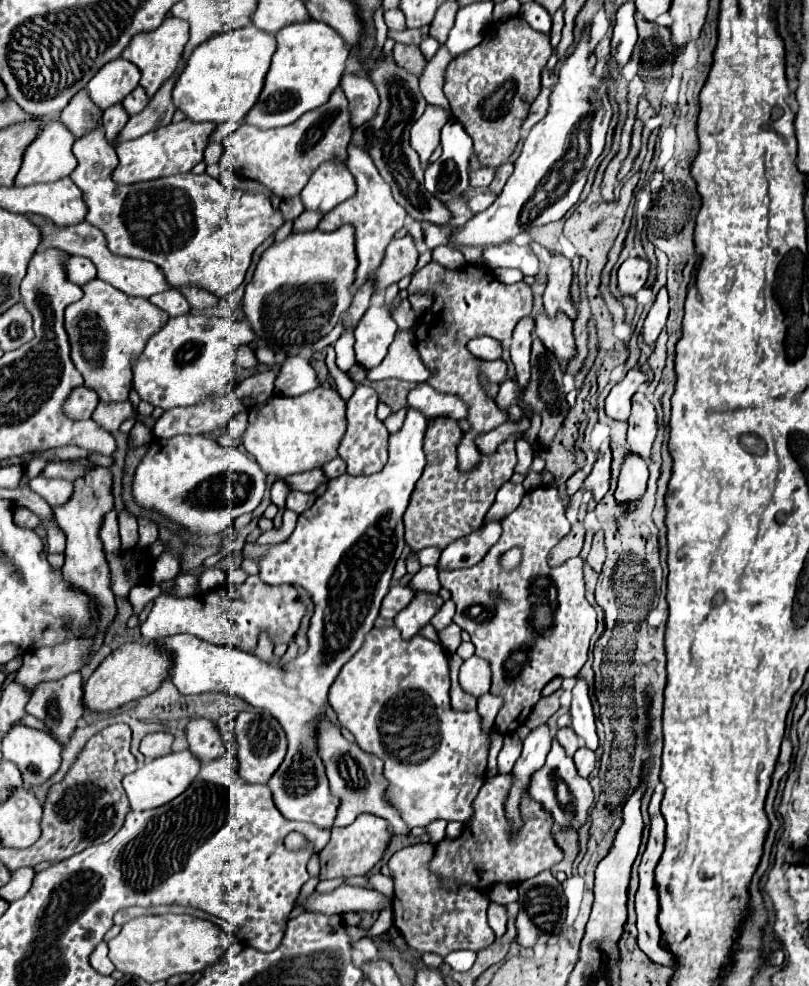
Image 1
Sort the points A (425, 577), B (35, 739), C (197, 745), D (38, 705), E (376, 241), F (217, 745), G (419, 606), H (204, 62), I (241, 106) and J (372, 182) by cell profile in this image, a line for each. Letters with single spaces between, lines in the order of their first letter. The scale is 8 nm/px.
A
B
C F
D
E J
G
H I

